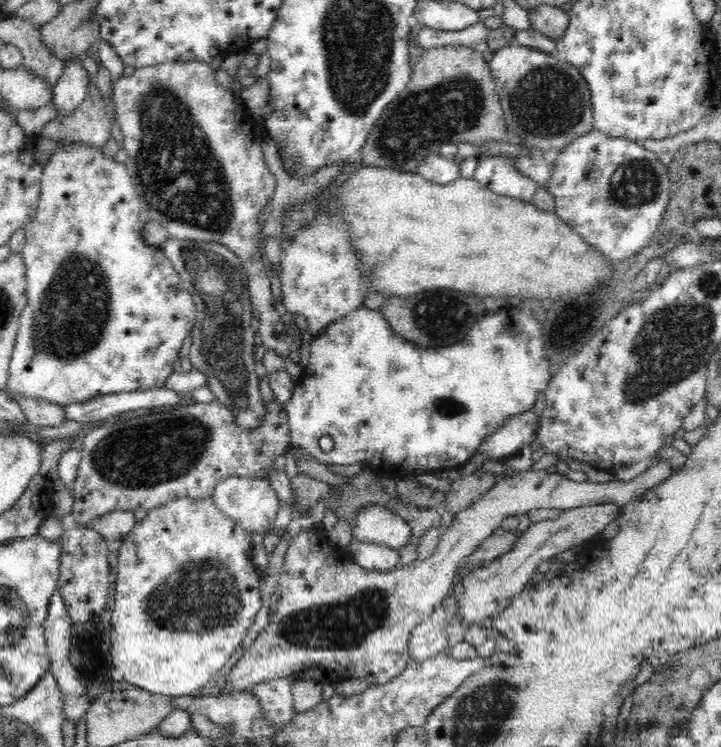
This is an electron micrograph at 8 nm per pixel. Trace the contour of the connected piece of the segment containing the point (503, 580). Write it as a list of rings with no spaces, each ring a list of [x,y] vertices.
[[[616,503],[576,507],[566,509],[558,518],[524,525],[511,551],[501,554],[488,566],[472,571],[462,580],[465,591],[458,600],[458,619],[469,626],[484,625],[486,618],[498,617],[508,606],[509,598],[531,585],[531,578],[540,562],[552,561],[556,554],[577,545],[585,545],[590,538],[599,536],[607,524],[619,517],[621,507]]]

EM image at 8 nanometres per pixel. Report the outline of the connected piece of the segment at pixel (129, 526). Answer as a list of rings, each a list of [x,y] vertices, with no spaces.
[[[111,510],[93,518],[87,527],[95,530],[107,543],[110,543],[121,541],[125,534],[133,529],[135,522],[132,511]]]

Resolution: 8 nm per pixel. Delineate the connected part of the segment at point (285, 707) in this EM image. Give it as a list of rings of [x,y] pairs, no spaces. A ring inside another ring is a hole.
[[[280,676],[280,678],[272,678],[268,682],[256,684],[251,690],[259,697],[262,710],[266,713],[266,717],[274,723],[274,725],[283,725],[287,723],[293,716],[293,699],[291,694],[291,686],[294,680],[290,677]]]

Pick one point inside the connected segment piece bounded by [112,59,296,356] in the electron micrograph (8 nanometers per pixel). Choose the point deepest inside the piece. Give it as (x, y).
(189, 139)

